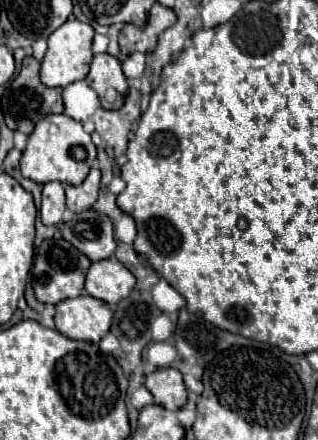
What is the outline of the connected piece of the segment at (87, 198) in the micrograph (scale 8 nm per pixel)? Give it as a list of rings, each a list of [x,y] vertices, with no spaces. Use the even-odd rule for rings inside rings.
[[[93,167],[81,185],[65,185],[67,209],[75,211],[75,213],[89,209],[97,201],[99,179],[101,179],[101,171]]]

